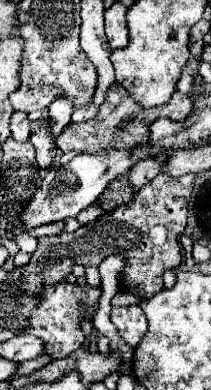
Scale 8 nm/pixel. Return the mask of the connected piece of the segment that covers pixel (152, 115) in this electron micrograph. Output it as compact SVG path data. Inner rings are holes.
M115 83L109 87L107 95L105 95L105 103L99 107L97 115L87 123L87 127L69 127L65 129L59 137L57 137L57 147L67 153L67 151L81 151L81 153L95 153L99 149L137 149L137 147L145 147L149 143L149 127L153 121L157 121L159 117L167 117L173 121L181 121L187 119L187 115L193 111L193 101L189 99L189 95L175 91L171 101L159 107L151 107L145 109L141 105L137 105L137 101L133 101L127 91Z

